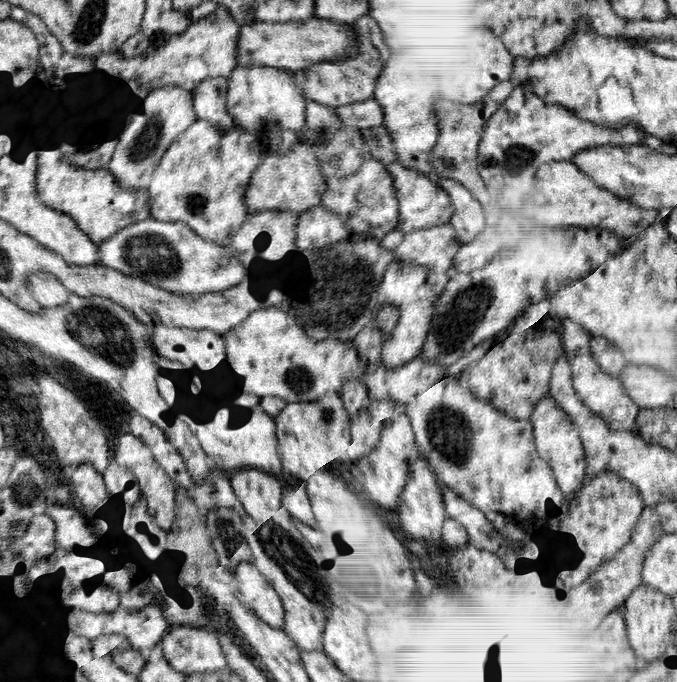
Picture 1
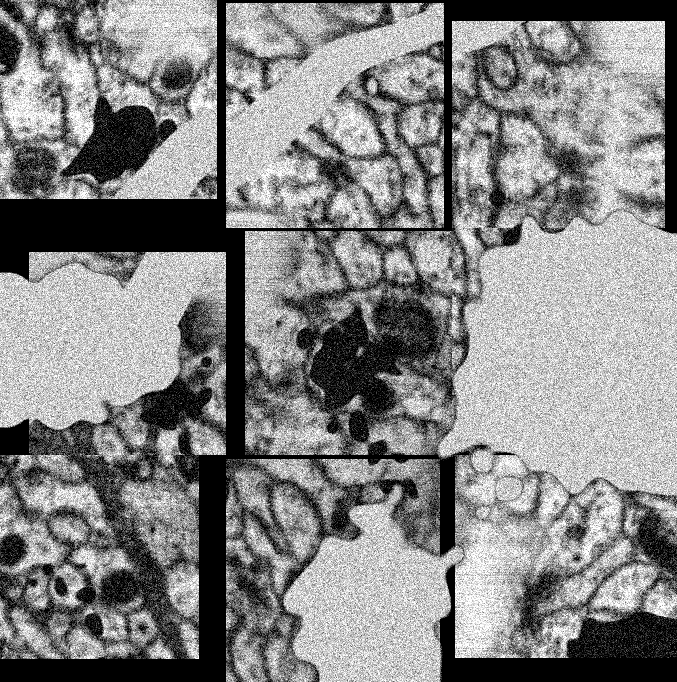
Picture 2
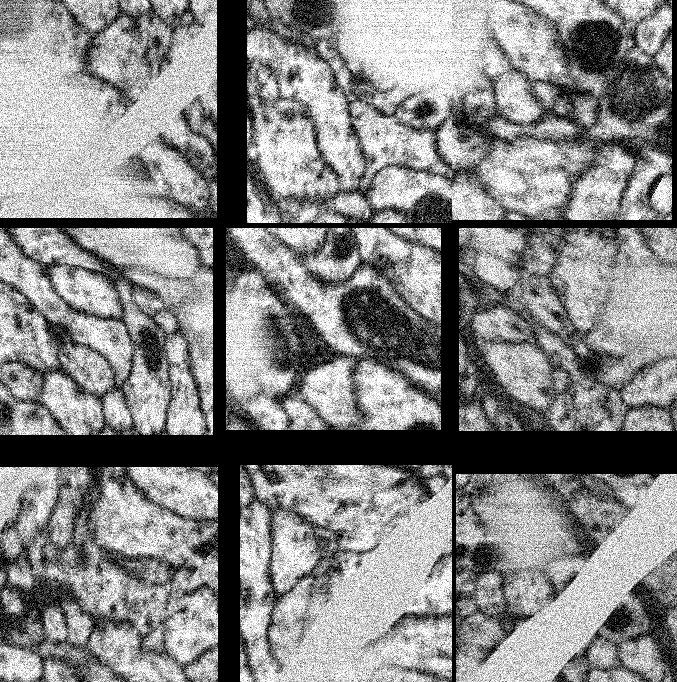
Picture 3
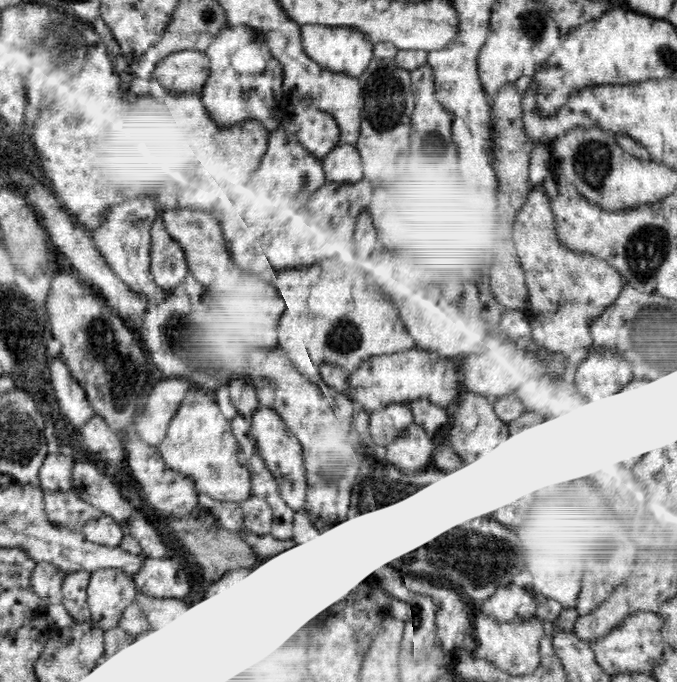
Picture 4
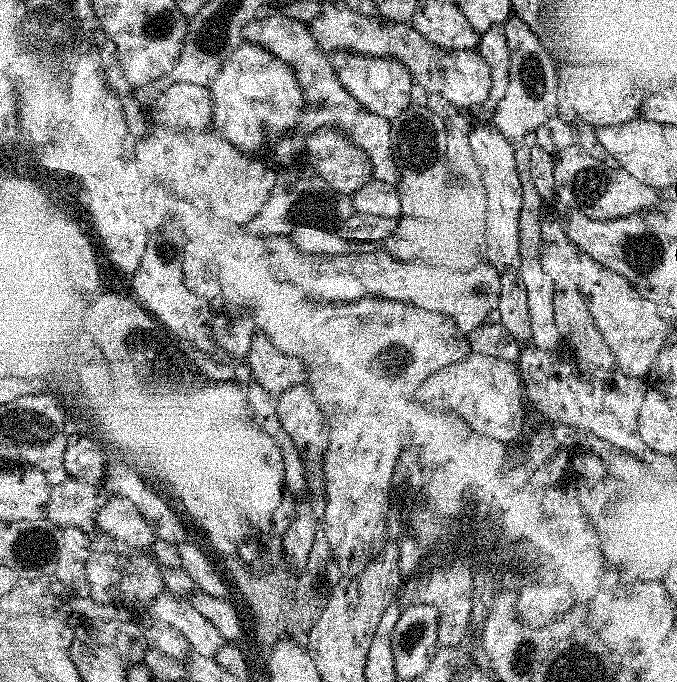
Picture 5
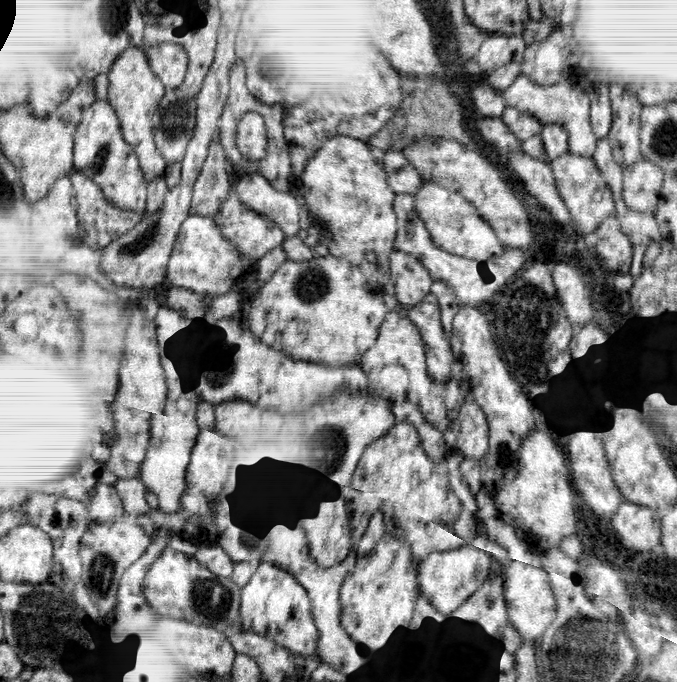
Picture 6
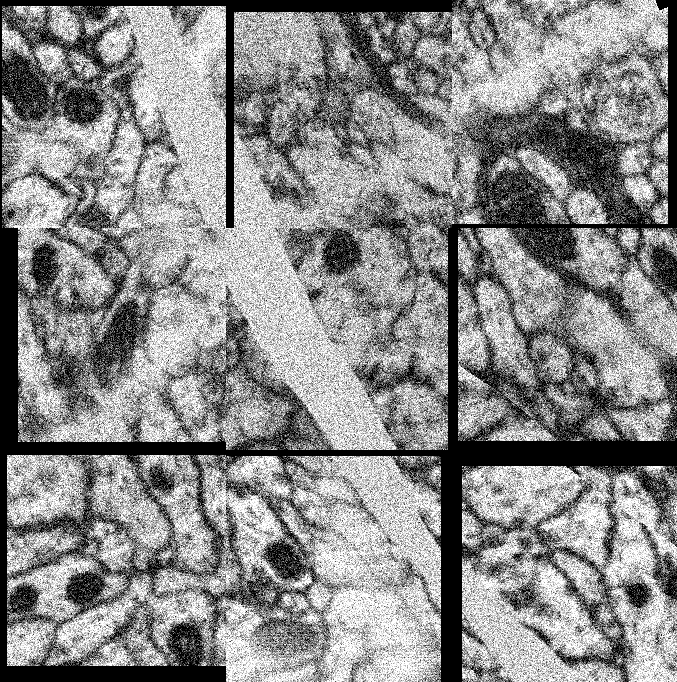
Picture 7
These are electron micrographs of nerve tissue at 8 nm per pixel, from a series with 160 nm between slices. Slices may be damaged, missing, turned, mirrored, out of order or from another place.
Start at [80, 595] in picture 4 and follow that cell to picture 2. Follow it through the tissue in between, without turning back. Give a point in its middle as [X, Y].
[36, 598]

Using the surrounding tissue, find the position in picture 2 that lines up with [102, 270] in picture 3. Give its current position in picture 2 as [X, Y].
[381, 99]

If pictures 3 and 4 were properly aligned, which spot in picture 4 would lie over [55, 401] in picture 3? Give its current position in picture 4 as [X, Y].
[267, 175]

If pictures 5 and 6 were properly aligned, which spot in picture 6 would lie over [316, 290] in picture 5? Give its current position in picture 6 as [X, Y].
[365, 373]

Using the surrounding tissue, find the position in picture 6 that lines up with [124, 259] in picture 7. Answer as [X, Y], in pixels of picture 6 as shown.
[161, 184]

